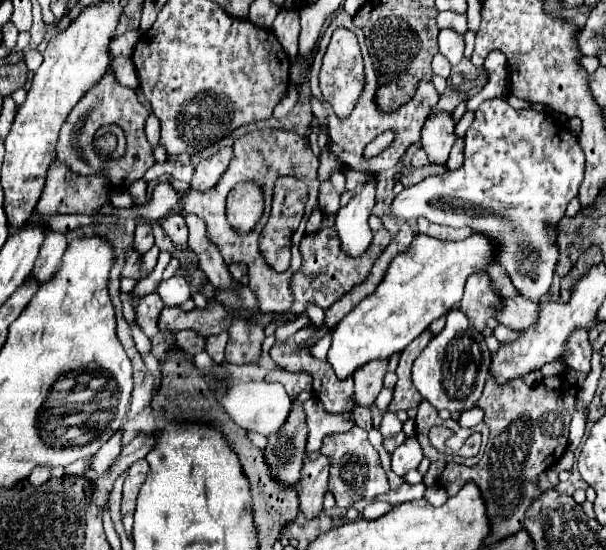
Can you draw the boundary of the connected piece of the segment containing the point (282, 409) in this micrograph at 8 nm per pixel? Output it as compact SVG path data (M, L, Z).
M240 383L234 385L226 395L220 397L220 405L226 409L226 413L244 429L262 433L262 435L272 435L276 431L282 429L282 425L286 423L286 417L290 415L290 407L292 407L292 399L288 397L288 393L284 391L282 385L278 383Z

